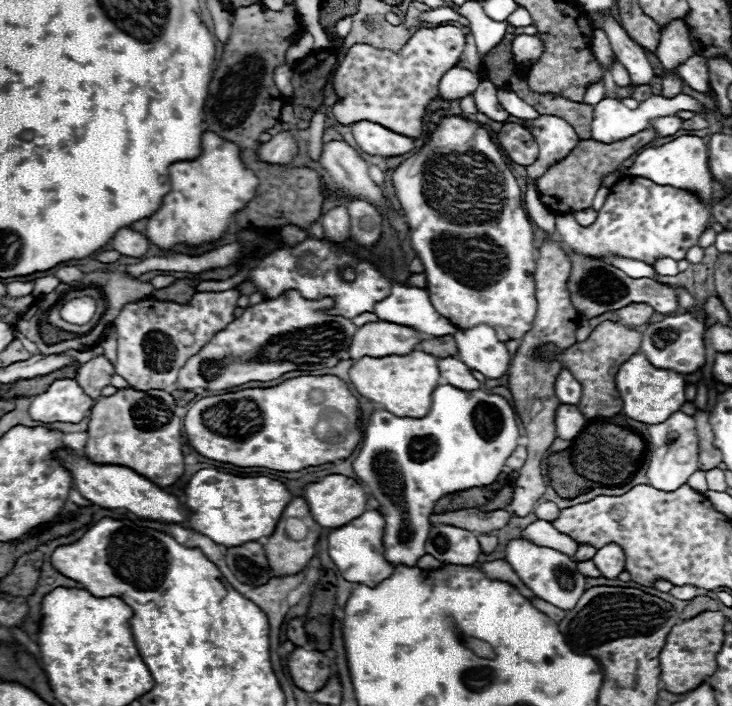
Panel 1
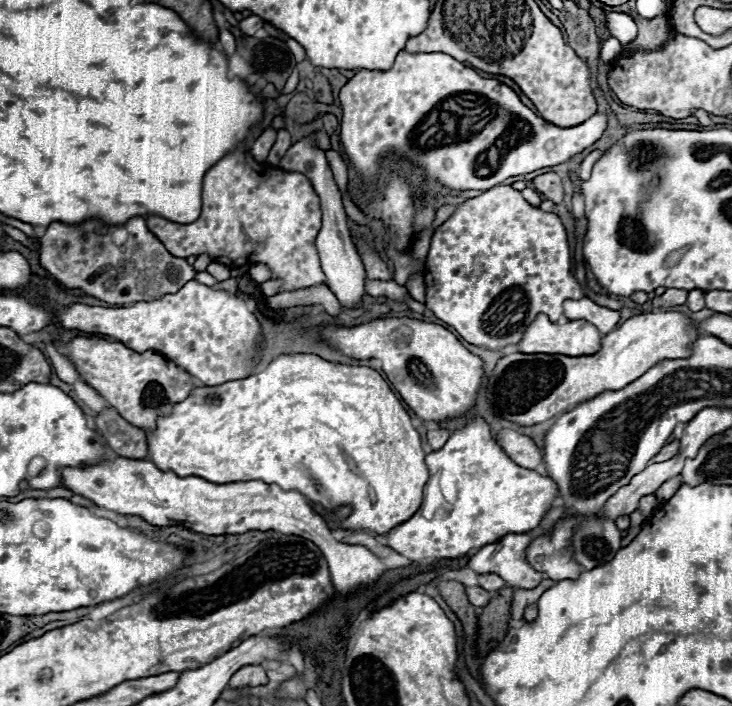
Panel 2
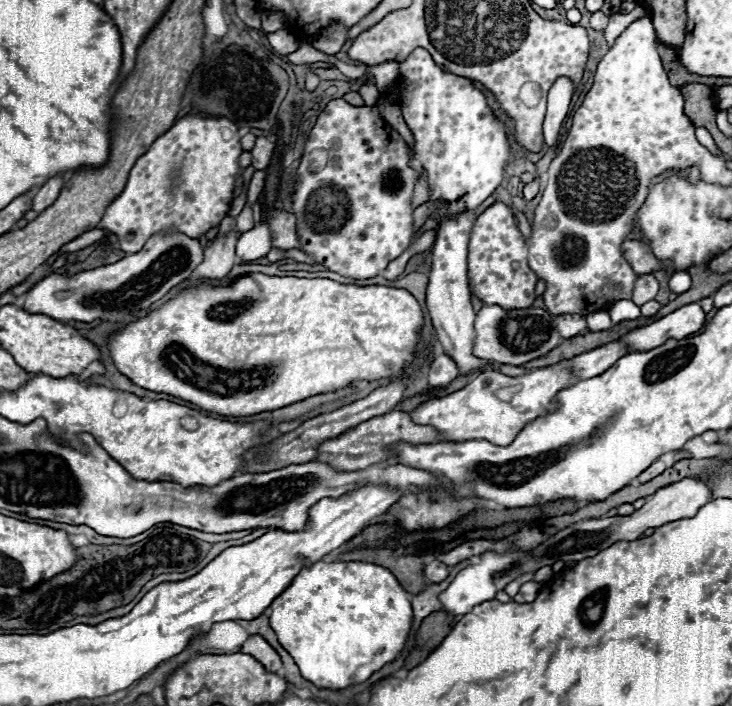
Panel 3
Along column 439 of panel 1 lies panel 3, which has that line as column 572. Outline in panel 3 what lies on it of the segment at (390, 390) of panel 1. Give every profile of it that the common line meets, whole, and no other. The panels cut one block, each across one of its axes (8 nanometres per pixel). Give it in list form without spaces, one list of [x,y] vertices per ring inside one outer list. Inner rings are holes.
[[[566,360],[532,370],[524,376],[506,376],[502,372],[484,370],[462,390],[452,392],[444,398],[428,400],[410,414],[412,418],[416,418],[416,422],[436,426],[436,430],[440,430],[444,438],[452,442],[488,440],[496,446],[508,446],[508,442],[514,442],[514,438],[524,430],[526,424],[554,412],[558,408],[556,394],[572,386],[574,380],[574,370]]]

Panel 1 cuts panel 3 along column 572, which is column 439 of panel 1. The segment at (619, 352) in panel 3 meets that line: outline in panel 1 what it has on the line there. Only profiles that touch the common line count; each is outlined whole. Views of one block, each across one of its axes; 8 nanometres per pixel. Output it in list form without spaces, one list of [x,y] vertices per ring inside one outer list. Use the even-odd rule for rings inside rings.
[[[454,356],[448,358],[438,358],[438,370],[440,370],[440,380],[456,386],[460,390],[478,390],[480,382],[472,376],[472,372],[464,366],[464,362],[460,362]]]

